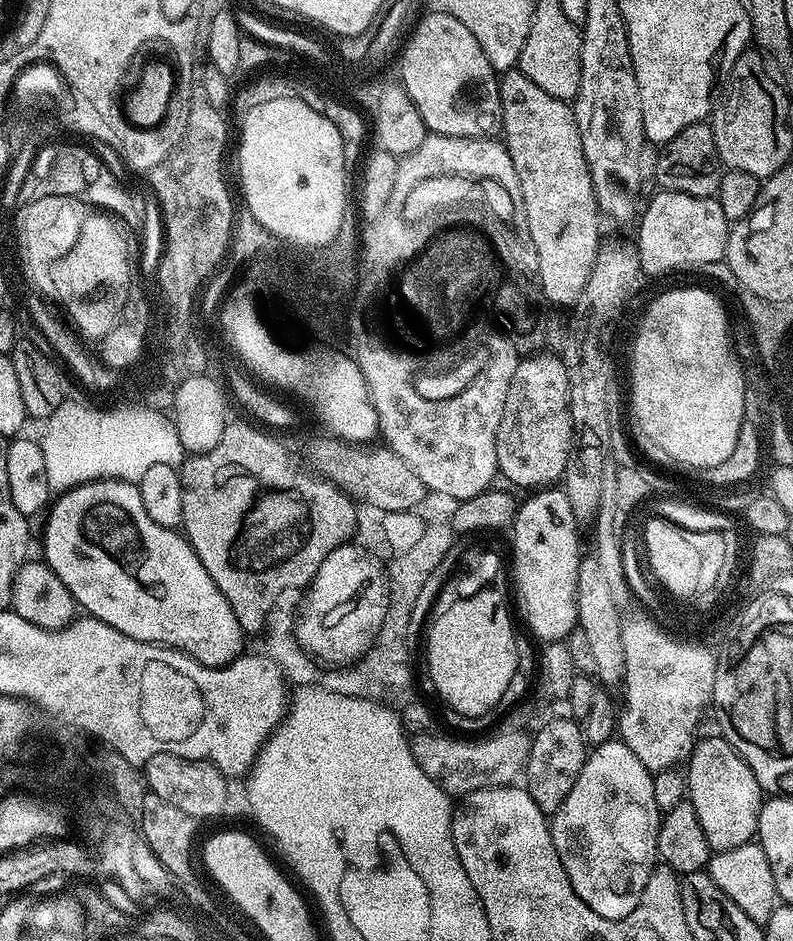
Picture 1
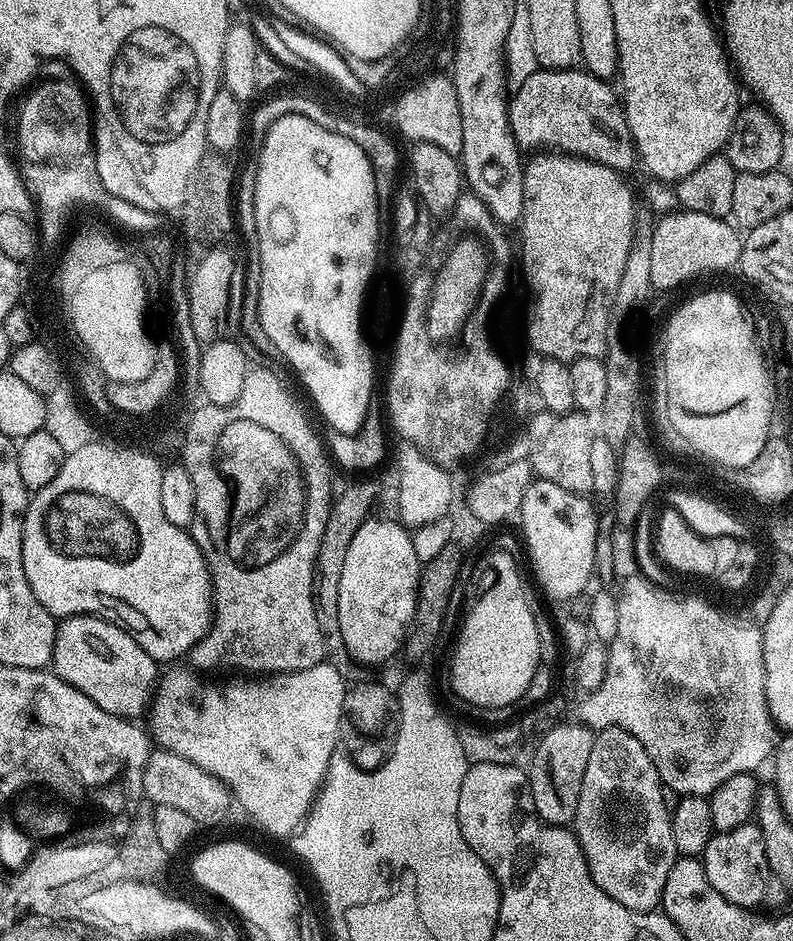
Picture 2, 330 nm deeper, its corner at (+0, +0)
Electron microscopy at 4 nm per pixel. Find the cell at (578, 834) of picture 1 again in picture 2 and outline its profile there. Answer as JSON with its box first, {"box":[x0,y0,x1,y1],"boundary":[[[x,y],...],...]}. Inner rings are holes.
{"box":[574,728,678,912],"boundary":[[[601,728],[595,733],[594,750],[590,750],[590,759],[586,761],[586,775],[582,778],[582,794],[578,794],[578,810],[574,821],[576,839],[579,840],[586,862],[594,882],[614,902],[622,902],[635,912],[655,912],[664,899],[666,877],[670,875],[670,866],[678,859],[672,829],[672,813],[666,810],[662,802],[662,784],[660,775],[650,762],[650,754],[630,734],[621,728]]]}

